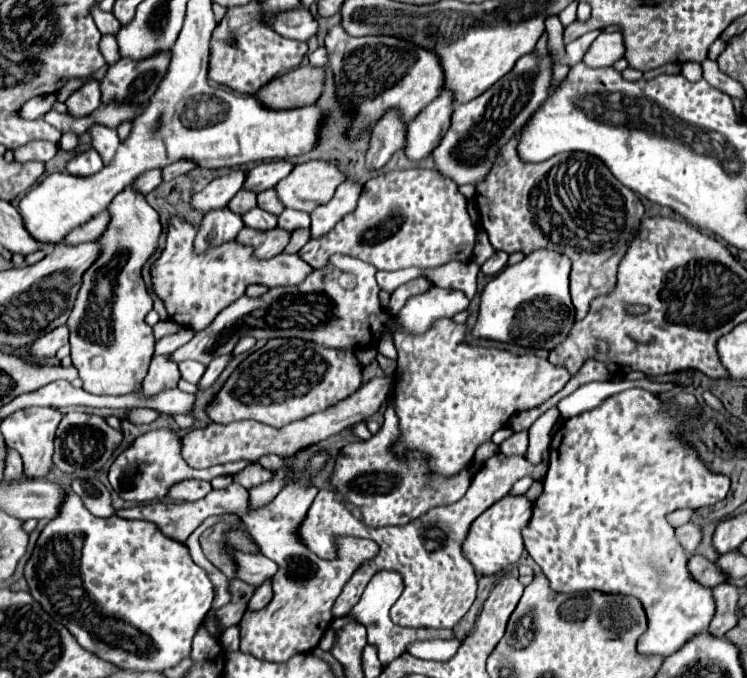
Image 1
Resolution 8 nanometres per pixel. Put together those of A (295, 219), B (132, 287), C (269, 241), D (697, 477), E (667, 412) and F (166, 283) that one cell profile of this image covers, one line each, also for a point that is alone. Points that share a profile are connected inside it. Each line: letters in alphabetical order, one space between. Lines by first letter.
A
B
C
D E
F

